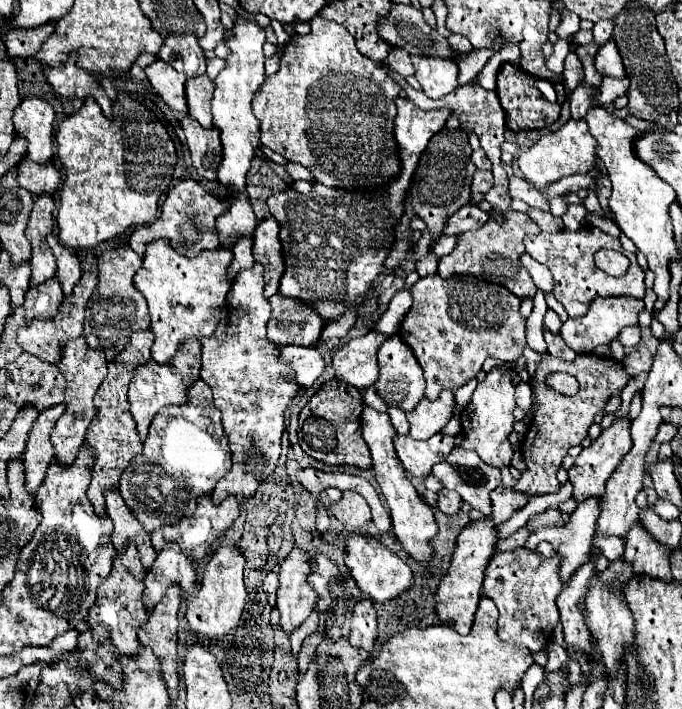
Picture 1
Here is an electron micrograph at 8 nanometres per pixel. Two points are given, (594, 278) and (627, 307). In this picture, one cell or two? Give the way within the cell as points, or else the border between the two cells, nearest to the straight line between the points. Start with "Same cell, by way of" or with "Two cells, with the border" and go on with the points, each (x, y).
Two cells, with the border (569, 319), (582, 318), (588, 312), (590, 303), (596, 297), (632, 296), (636, 299), (643, 299)

